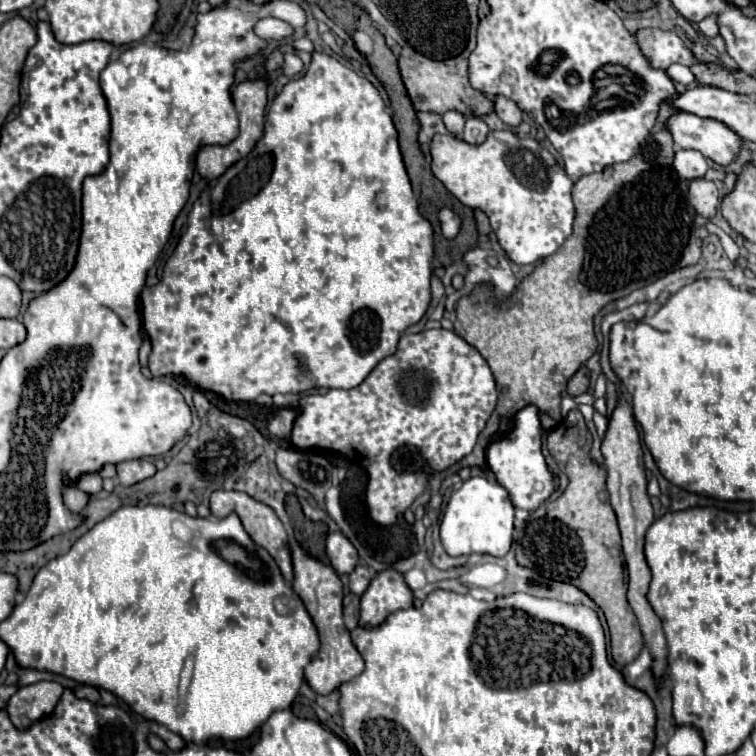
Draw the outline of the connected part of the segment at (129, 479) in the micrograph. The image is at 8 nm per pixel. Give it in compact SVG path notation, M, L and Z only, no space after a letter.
M128 460L128 462L120 462L116 464L116 472L118 472L118 480L122 486L132 486L144 478L150 478L156 474L156 466L150 460Z

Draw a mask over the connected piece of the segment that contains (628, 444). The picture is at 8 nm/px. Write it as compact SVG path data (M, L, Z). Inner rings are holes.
M622 394L618 398L618 406L614 408L614 412L608 420L608 428L606 428L600 450L602 450L604 466L608 472L606 484L608 484L610 502L612 502L616 516L618 516L618 526L620 526L620 534L622 534L622 550L624 550L626 572L628 572L628 602L640 622L644 644L648 646L648 650L652 654L652 674L656 680L660 680L666 674L668 650L666 650L666 638L662 632L662 622L658 620L658 616L654 614L654 610L650 608L650 604L646 600L646 592L648 592L652 576L650 576L650 568L644 560L644 534L650 528L650 524L654 522L654 514L652 514L652 506L650 506L650 500L646 494L646 474L644 474L644 462L642 462L640 434L636 428L632 406Z

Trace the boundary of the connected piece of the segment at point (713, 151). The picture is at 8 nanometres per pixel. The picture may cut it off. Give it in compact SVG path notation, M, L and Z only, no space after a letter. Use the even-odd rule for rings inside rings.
M690 112L672 116L668 120L668 130L672 132L676 146L698 150L704 158L710 158L720 166L732 164L744 146L744 140L724 122L700 118Z

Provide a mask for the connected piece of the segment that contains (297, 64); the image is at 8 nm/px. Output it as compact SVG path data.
M285 53L283 74L292 78L302 71L302 60L294 53Z

